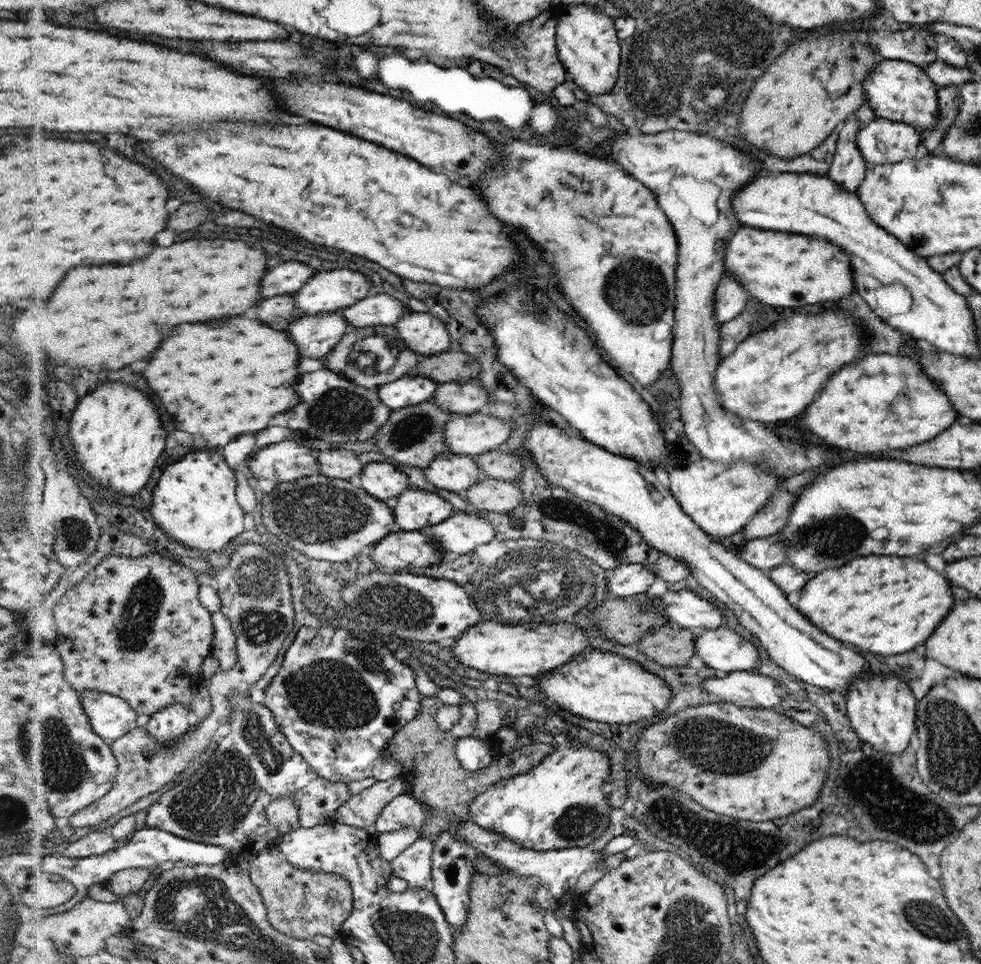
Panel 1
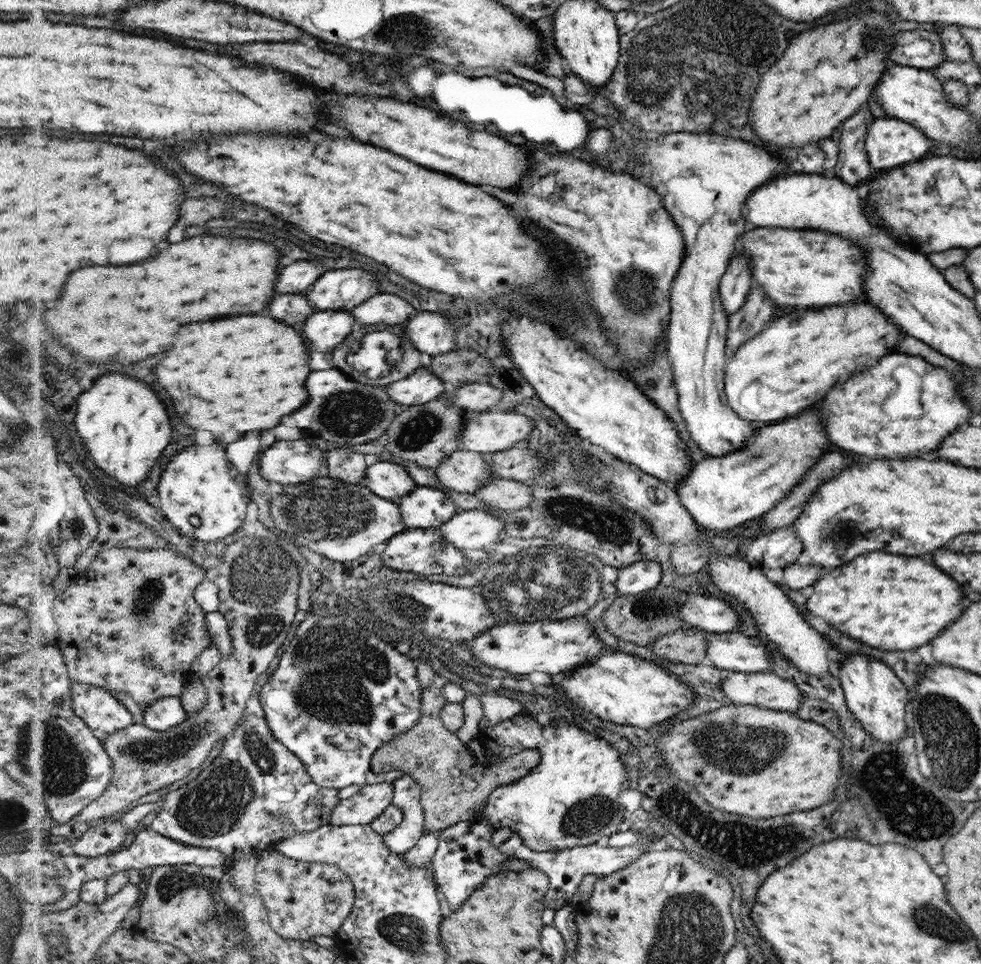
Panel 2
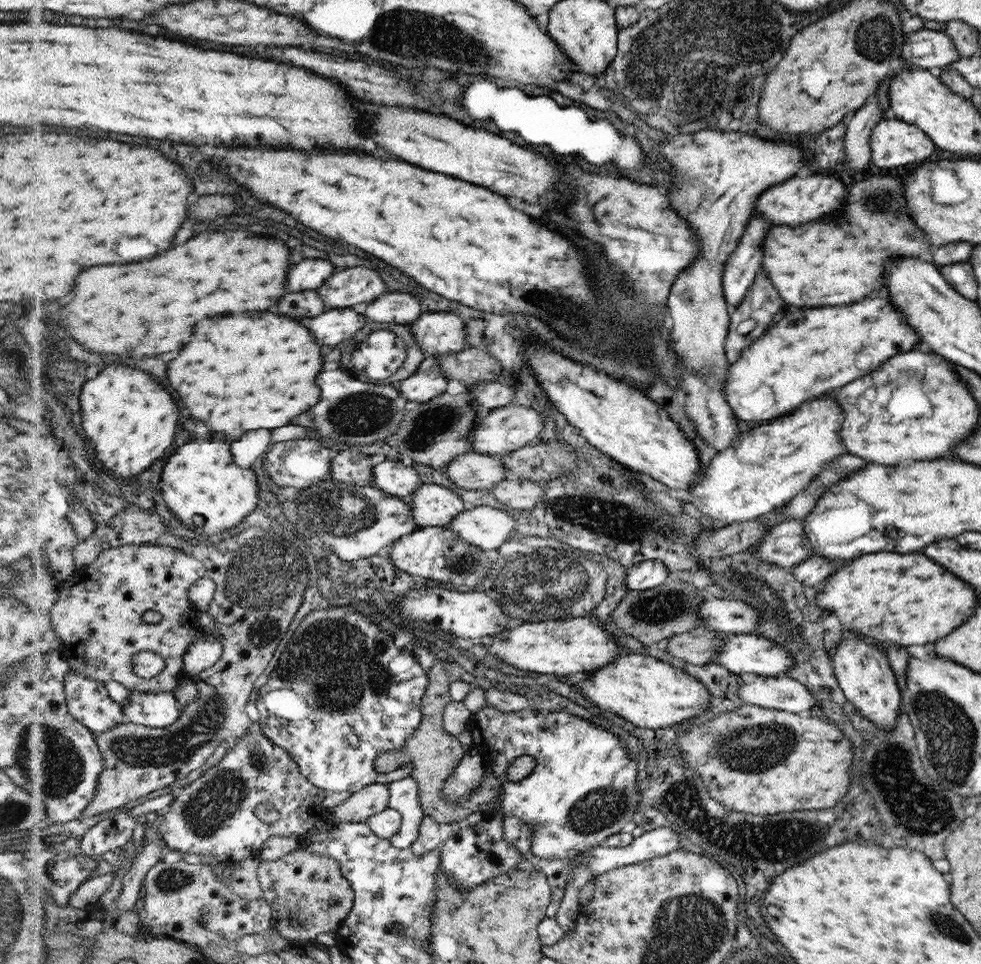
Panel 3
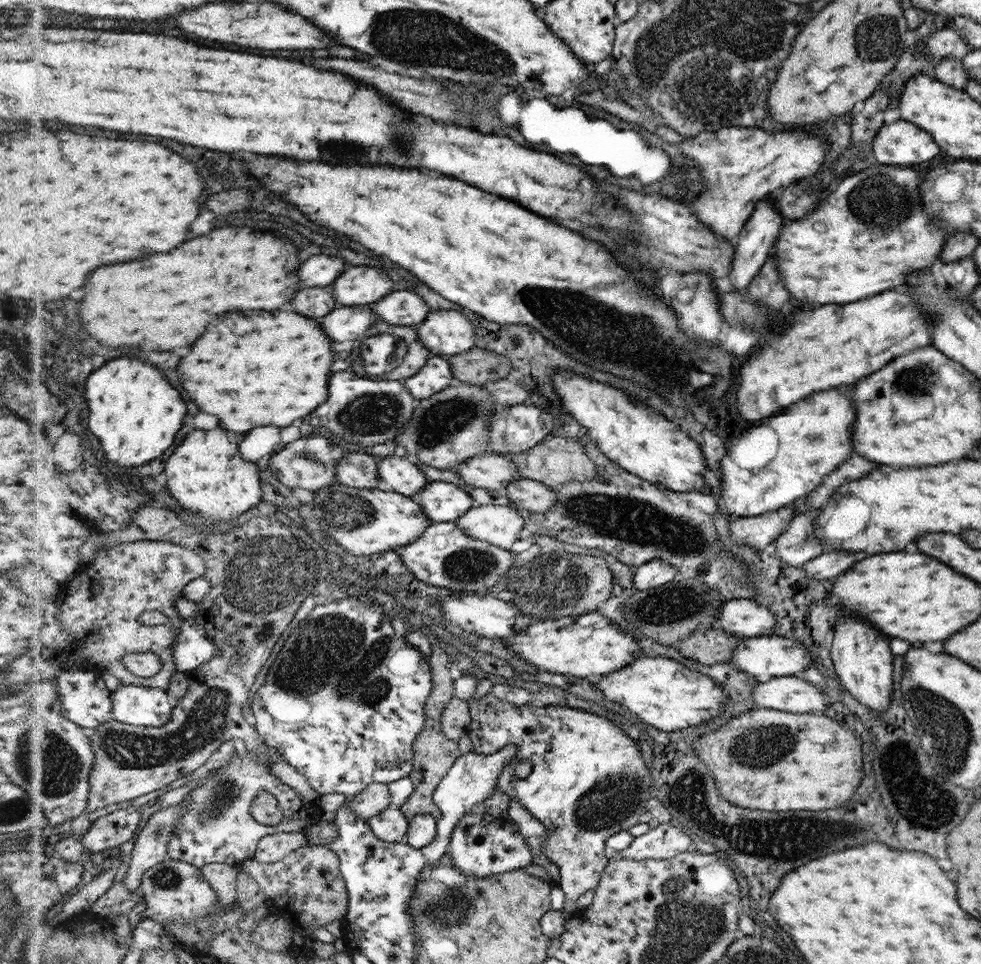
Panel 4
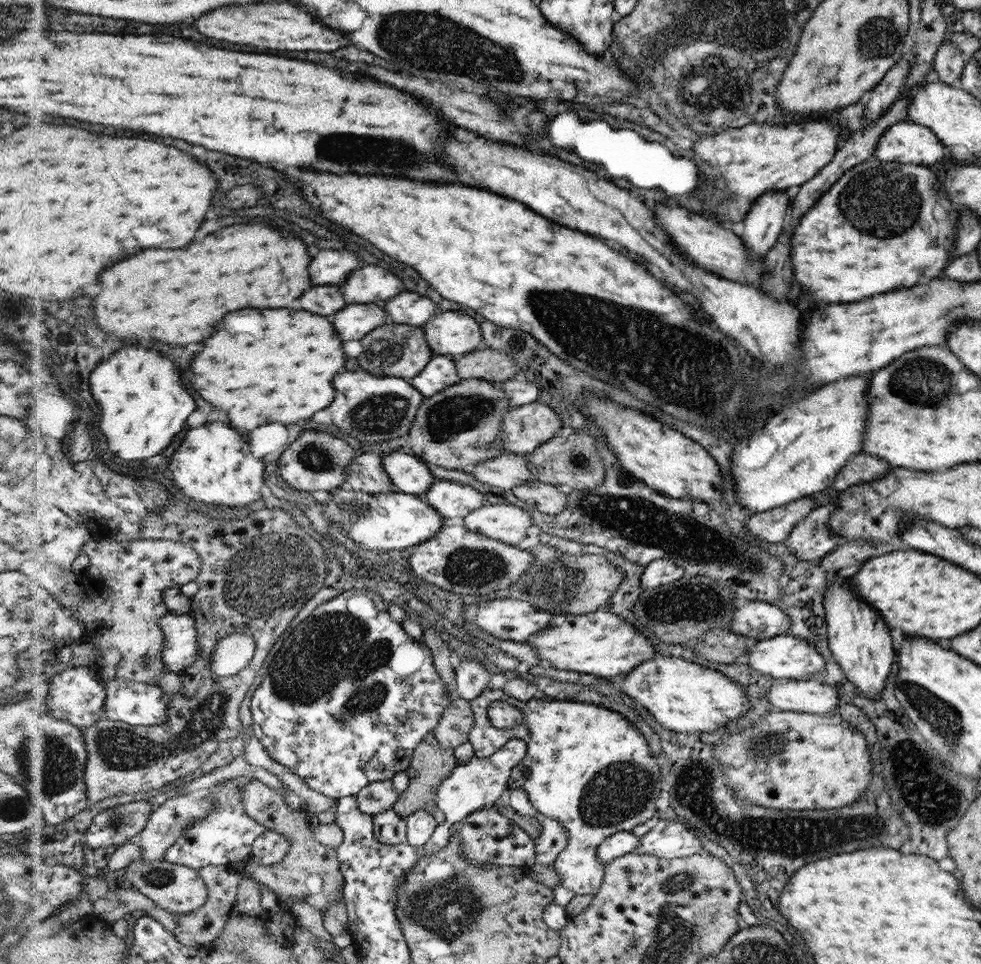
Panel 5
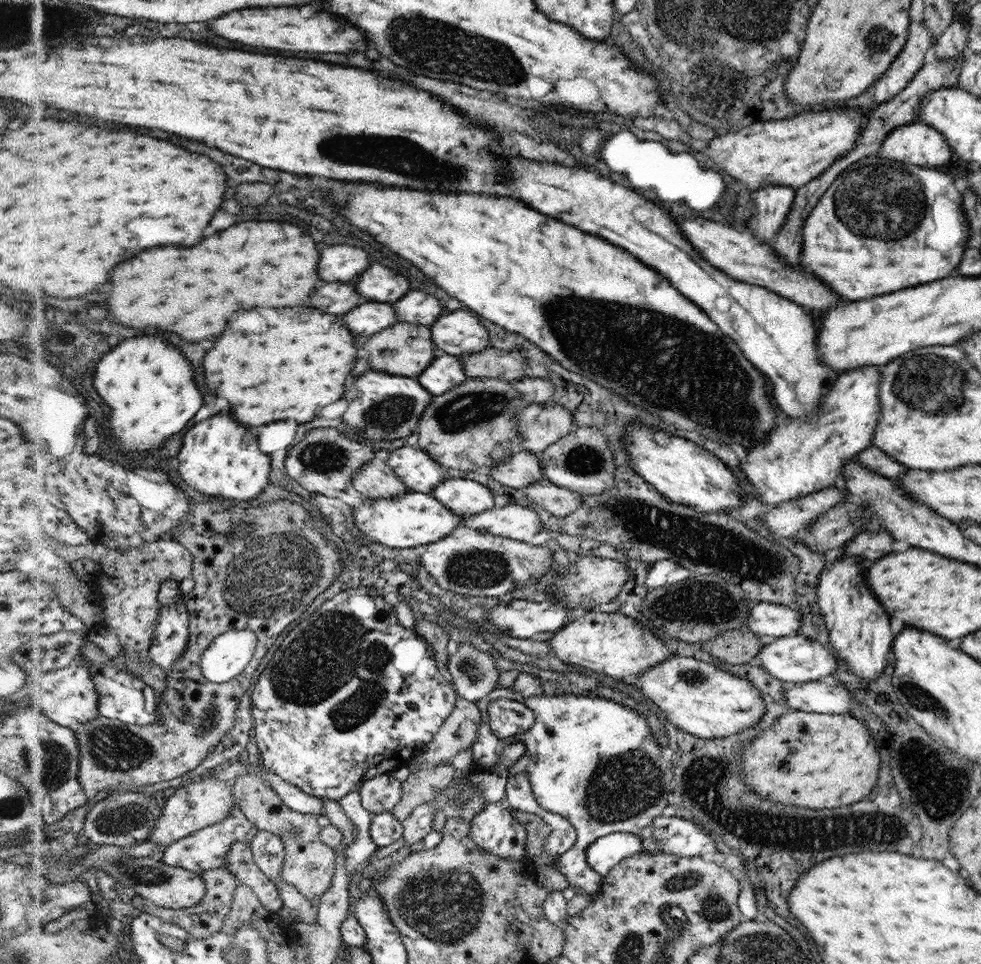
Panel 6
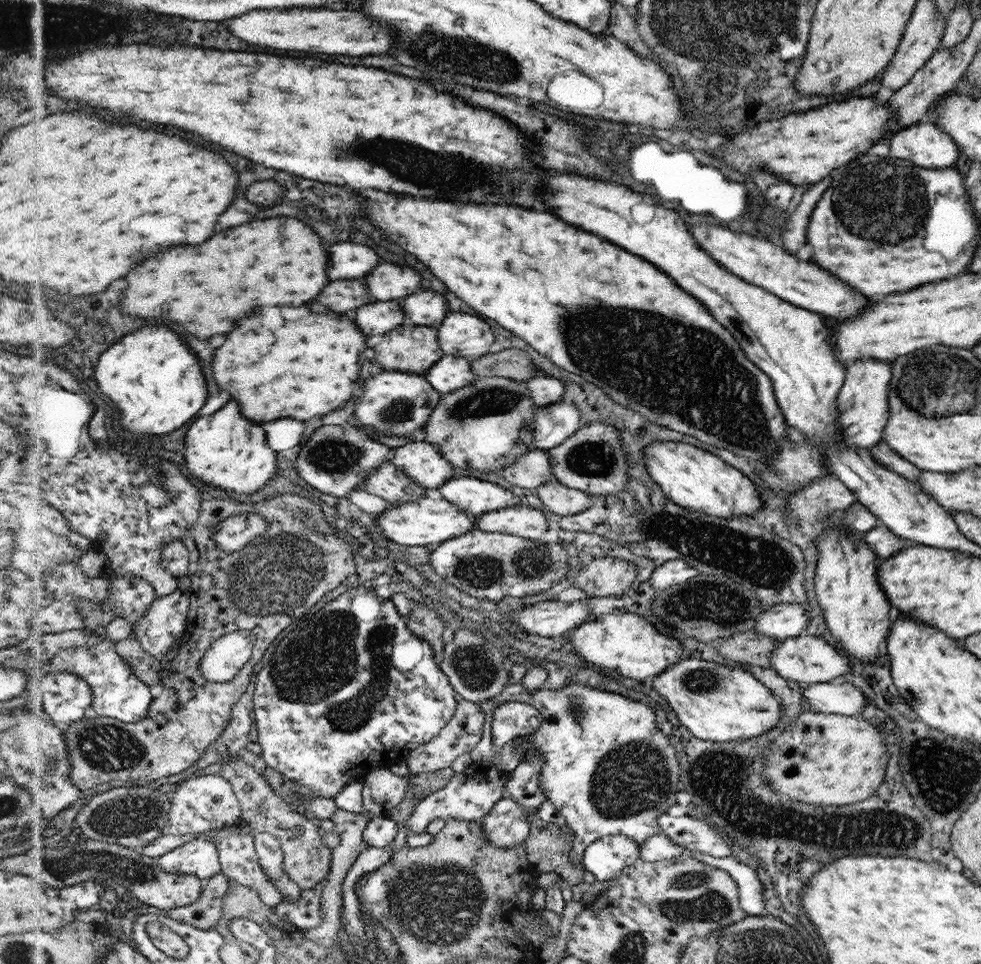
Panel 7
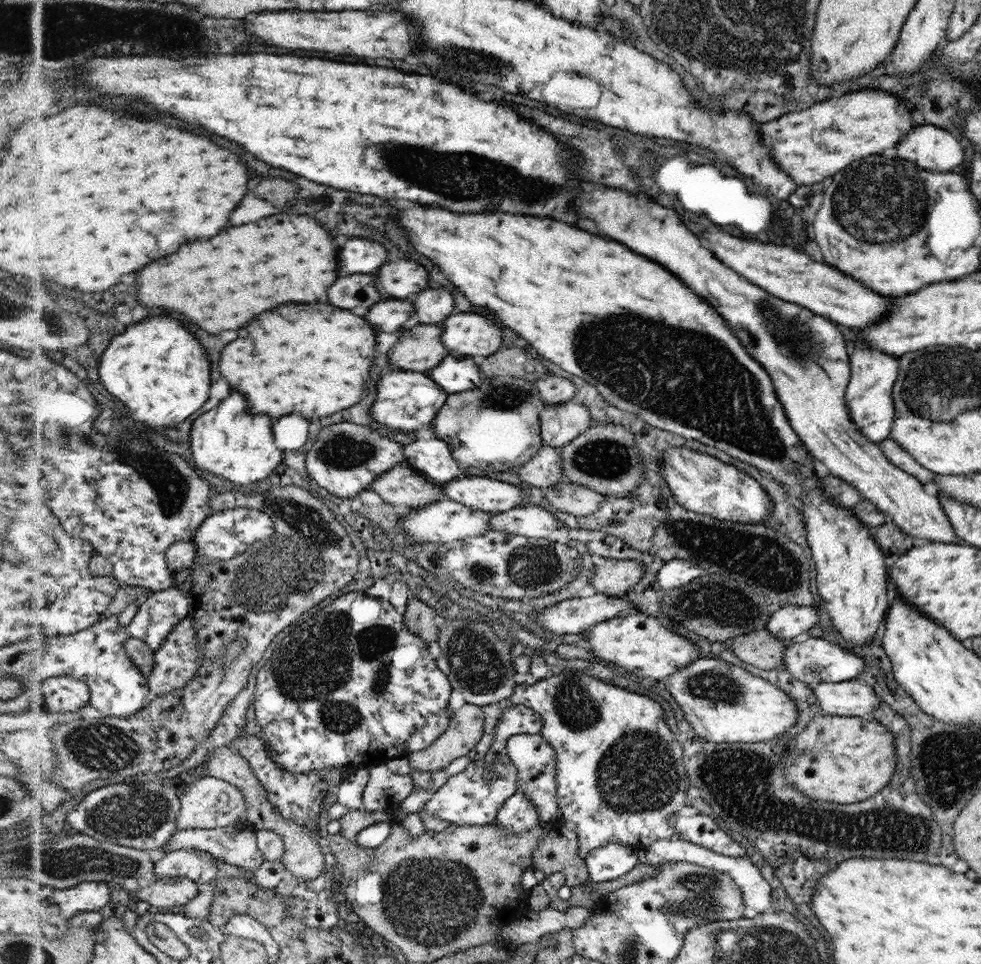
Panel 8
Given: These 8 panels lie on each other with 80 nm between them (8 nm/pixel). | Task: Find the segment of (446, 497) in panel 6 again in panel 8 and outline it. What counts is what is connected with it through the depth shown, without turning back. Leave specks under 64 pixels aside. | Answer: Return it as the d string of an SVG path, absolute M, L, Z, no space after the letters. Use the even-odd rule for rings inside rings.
M464 476L446 483L442 490L454 502L491 514L525 506L527 501L527 492L508 482L491 479L491 476Z

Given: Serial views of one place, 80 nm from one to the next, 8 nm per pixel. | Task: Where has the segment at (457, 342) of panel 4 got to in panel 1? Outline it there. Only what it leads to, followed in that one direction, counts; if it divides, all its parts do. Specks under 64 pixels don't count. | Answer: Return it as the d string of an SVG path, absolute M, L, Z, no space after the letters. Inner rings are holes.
M413 311L405 314L394 328L400 334L400 344L415 353L435 355L448 351L452 345L444 322L430 313Z

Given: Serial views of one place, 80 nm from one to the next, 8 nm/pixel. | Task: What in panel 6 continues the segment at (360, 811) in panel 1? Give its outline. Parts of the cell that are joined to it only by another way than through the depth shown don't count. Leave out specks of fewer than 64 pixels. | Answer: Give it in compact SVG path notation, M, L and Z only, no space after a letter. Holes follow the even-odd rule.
M379 774L364 782L359 788L363 806L373 816L391 810L400 802L402 796L402 781L396 780L391 774Z

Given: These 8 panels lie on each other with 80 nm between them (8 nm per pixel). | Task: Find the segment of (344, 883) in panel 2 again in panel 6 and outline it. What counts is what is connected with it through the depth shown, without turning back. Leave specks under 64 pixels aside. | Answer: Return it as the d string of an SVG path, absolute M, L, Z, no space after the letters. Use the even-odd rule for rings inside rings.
M244 773L238 775L236 779L234 793L239 807L261 831L275 832L282 839L285 859L281 879L290 886L295 886L307 899L318 902L319 896L322 896L331 885L336 860L335 850L321 841L318 815L303 814L290 809L280 799L280 794L274 787L258 773Z

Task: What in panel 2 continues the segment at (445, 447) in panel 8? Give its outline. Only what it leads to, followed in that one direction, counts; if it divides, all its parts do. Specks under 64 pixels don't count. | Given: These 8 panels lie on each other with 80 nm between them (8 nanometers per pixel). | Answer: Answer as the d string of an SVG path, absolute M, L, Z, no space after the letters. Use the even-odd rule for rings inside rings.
M379 461L368 467L362 485L380 498L397 501L417 488L408 470L392 462Z

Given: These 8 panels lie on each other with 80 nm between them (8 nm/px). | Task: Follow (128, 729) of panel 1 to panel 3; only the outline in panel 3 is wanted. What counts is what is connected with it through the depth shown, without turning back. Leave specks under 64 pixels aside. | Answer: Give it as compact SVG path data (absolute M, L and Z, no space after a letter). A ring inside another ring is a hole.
M72 671L66 683L71 713L96 734L129 722L124 707L110 696L101 680Z

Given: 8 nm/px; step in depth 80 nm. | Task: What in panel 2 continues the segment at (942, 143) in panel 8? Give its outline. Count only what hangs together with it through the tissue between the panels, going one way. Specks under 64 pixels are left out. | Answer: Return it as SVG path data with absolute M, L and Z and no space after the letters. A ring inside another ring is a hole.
M886 117L875 119L868 127L865 147L873 170L918 162L930 150L923 130Z

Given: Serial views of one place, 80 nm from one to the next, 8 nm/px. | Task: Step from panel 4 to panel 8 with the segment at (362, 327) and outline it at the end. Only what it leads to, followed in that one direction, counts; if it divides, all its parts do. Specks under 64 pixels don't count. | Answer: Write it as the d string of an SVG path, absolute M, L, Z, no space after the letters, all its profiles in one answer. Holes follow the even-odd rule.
M388 299L374 304L366 314L368 324L380 332L398 331L398 328L415 315L415 306L410 299Z

